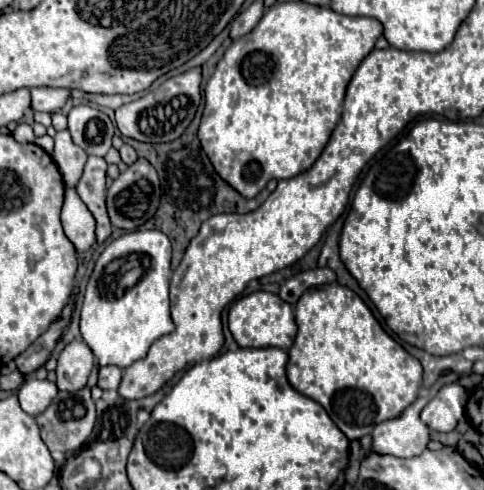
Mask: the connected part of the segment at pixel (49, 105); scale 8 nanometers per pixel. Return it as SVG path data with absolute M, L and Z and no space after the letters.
M31 88L29 92L31 92L31 108L35 112L47 112L47 114L59 110L69 98L69 90L63 88Z

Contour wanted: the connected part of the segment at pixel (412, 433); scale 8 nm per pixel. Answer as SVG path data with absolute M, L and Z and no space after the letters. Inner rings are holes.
M417 398L399 418L375 426L371 432L371 448L363 452L363 458L371 452L381 456L391 454L397 458L419 456L429 442L429 428L419 418L427 402L427 398Z

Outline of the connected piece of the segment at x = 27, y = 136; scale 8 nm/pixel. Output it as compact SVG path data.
M19 122L19 124L17 124L17 128L13 130L13 136L15 136L17 142L33 142L33 140L35 140L31 126L25 124L25 122Z

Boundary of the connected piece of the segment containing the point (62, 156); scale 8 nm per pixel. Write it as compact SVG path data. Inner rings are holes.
M61 130L55 134L55 164L59 166L59 172L63 174L63 180L67 186L75 186L79 180L79 174L83 174L83 166L87 160L87 154L83 148L79 148L69 130Z

